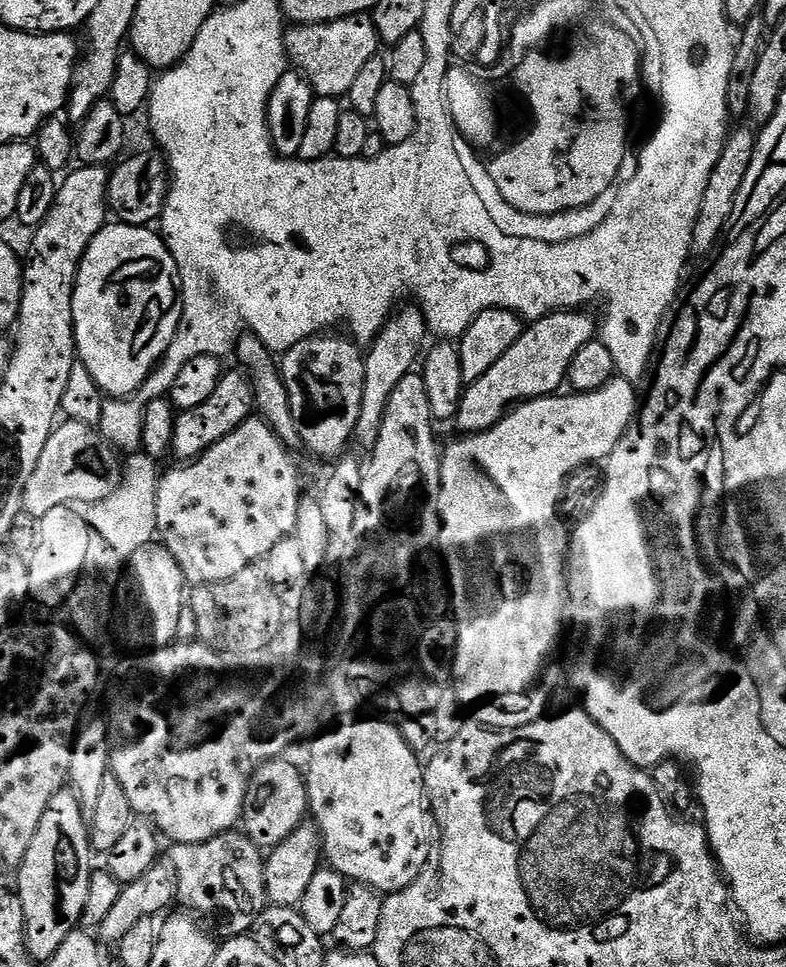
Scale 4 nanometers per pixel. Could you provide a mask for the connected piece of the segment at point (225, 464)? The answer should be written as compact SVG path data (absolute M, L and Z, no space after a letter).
M249 418L243 424L239 424L233 432L226 434L226 438L214 442L214 446L210 446L210 450L203 452L196 460L181 463L176 466L180 468L172 468L168 473L165 471L159 477L156 536L162 547L170 554L174 554L174 562L178 562L185 581L189 585L213 584L214 582L222 582L226 578L234 578L234 574L246 570L248 564L263 561L270 554L270 550L274 550L274 546L278 546L278 542L282 542L287 536L295 533L296 515L302 499L302 493L300 493L300 468L296 465L295 458L288 453L288 448L289 445L281 440L280 435L263 418Z

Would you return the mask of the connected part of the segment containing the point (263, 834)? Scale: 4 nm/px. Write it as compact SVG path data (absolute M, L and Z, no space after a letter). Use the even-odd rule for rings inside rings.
M288 758L271 760L256 772L254 794L244 803L242 828L261 850L271 850L286 842L309 815L308 786L305 777Z

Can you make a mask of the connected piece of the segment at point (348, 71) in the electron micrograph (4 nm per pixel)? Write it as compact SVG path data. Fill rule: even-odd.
M371 15L347 16L325 24L297 24L284 33L289 61L308 79L317 97L347 97L350 86L358 82L362 66L381 51L380 31L374 26Z

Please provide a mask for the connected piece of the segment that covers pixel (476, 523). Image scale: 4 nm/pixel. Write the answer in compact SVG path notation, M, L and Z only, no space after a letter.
M614 378L606 386L593 392L575 394L553 394L541 400L529 400L512 409L501 418L496 425L485 432L464 434L461 440L452 440L443 445L440 458L440 534L438 548L446 565L446 575L450 581L450 608L458 628L458 644L456 660L453 662L452 680L457 700L461 705L476 711L475 723L493 730L521 728L533 724L545 715L544 707L548 704L548 696L540 689L540 679L548 668L548 659L556 652L556 643L564 632L564 612L569 611L568 578L566 575L566 557L570 543L570 533L560 532L560 524L556 524L556 516L552 516L552 504L556 504L556 491L566 487L570 470L583 464L590 464L591 456L600 456L607 461L608 455L618 446L624 431L631 426L638 412L638 396L633 381Z

